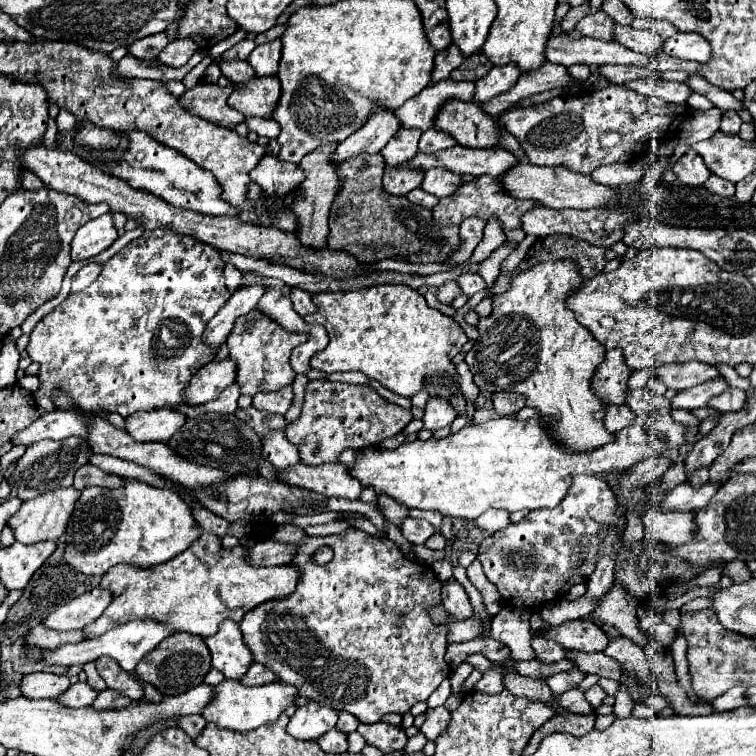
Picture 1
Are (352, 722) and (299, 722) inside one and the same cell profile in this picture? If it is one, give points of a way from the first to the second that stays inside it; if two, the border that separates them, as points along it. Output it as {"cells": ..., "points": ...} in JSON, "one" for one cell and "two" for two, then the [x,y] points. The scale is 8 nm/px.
{"cells":"two","points":[[335,728],[338,720],[338,712]]}

